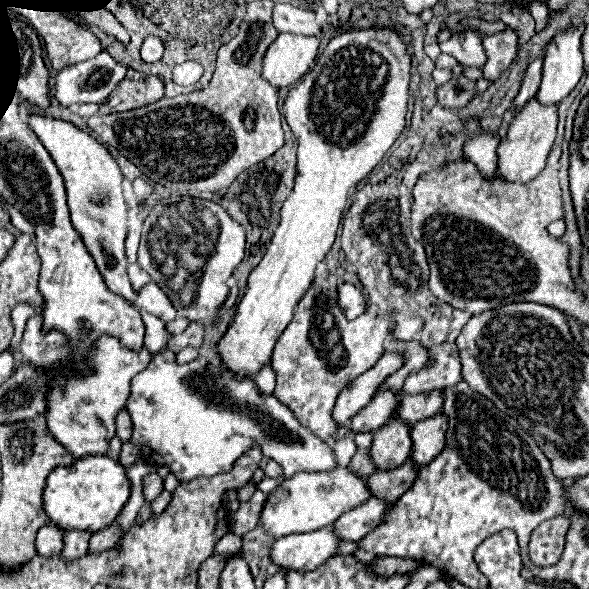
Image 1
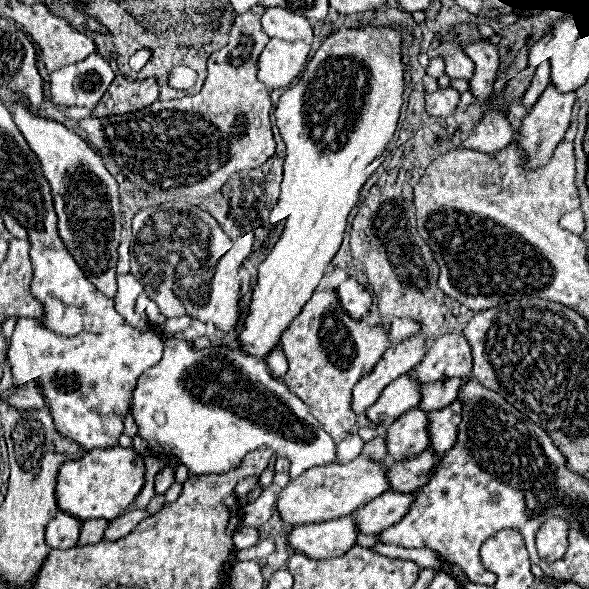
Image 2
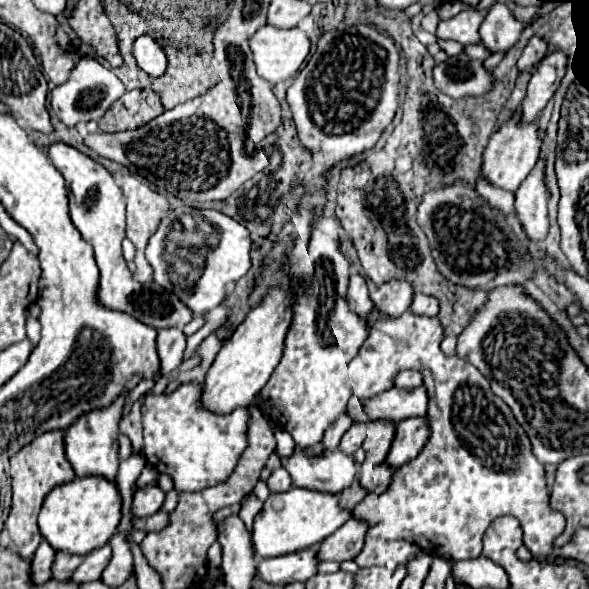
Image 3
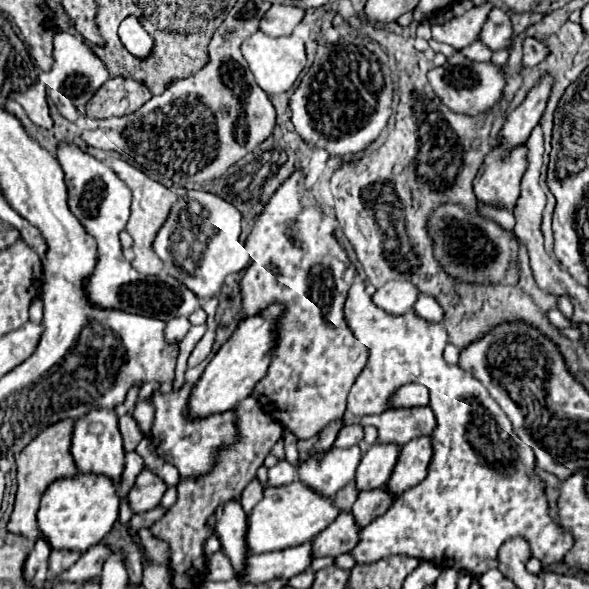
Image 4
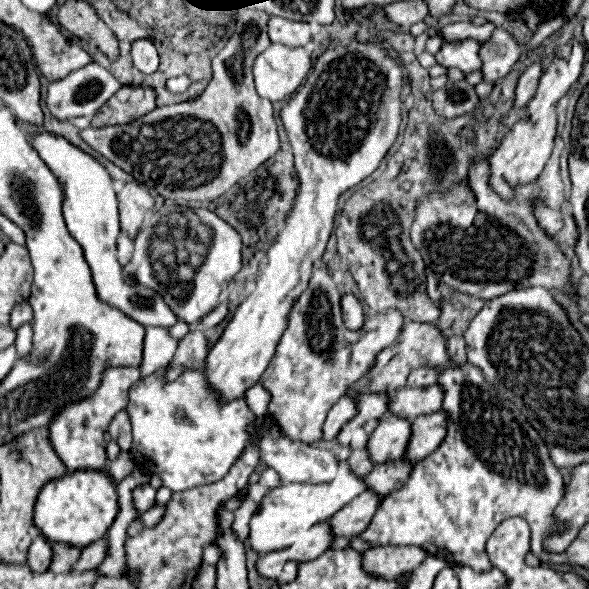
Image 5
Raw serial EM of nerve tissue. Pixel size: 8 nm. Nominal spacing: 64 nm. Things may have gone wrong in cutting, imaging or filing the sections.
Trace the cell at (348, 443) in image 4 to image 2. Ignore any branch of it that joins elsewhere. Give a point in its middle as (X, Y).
(403, 394)

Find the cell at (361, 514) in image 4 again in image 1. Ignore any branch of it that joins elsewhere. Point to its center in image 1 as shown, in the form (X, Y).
(386, 485)

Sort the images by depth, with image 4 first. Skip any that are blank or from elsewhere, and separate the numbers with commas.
4, 3, 5, 1, 2

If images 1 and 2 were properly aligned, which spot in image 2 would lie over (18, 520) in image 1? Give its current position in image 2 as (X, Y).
(28, 514)

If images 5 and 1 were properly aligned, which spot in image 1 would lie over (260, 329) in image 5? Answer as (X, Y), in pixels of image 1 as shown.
(265, 319)

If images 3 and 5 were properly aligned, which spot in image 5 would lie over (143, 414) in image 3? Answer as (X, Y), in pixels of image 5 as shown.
(134, 412)

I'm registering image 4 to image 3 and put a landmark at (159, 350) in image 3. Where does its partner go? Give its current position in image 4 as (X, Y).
(161, 343)

